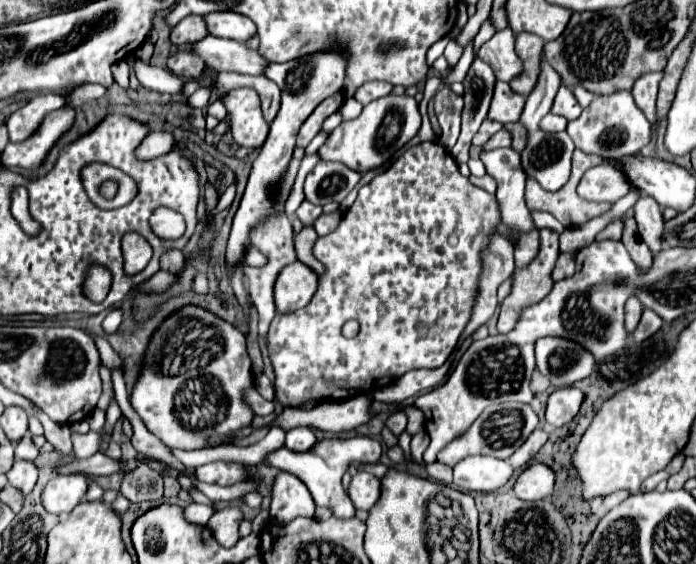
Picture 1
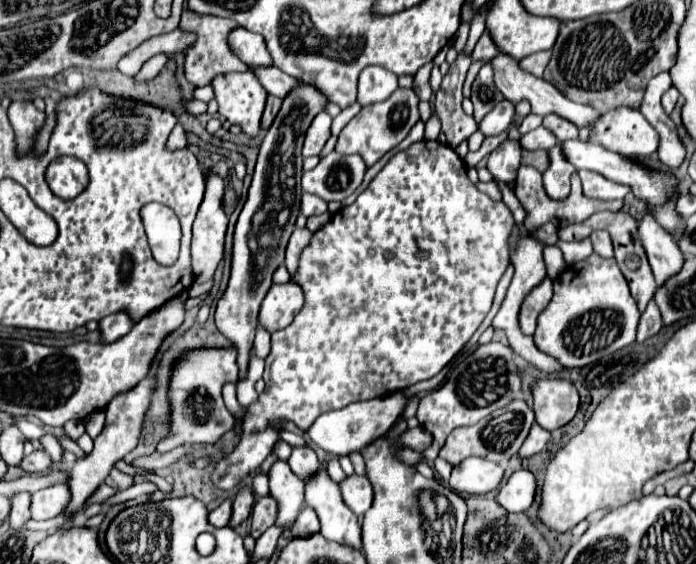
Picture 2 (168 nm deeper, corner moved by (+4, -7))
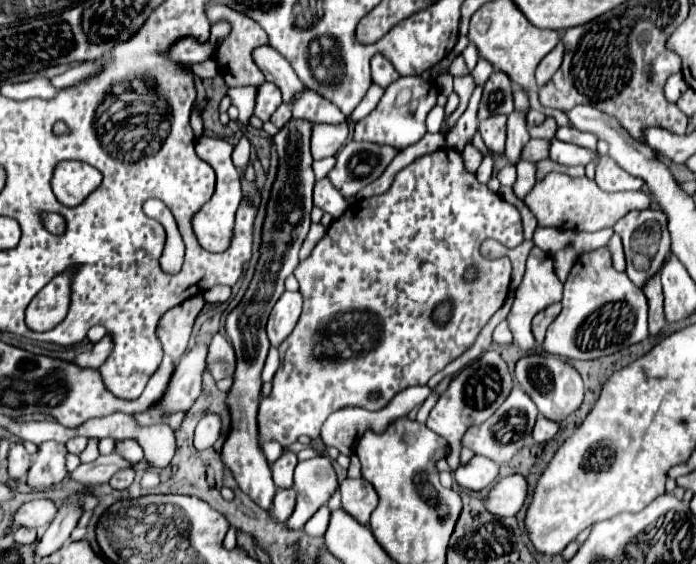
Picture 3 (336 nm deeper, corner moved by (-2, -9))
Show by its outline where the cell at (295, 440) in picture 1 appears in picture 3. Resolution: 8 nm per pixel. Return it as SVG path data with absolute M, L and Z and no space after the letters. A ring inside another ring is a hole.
M315 457L309 461L299 461L295 467L293 487L297 491L297 505L287 525L303 529L313 513L331 499L339 487L339 481L331 461L327 457Z

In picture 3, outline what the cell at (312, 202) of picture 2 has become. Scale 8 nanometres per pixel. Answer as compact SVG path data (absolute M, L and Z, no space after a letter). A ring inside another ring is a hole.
M321 179L315 183L313 201L317 207L321 207L325 213L331 213L335 219L341 217L343 211L347 209L345 197L339 191L335 191L335 187L331 185L329 179Z

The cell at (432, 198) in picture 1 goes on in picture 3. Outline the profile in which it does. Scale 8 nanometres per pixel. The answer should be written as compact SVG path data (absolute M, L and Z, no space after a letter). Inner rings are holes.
M439 149L435 153L423 155L419 159L415 159L409 167L405 167L403 171L397 173L393 185L375 197L369 199L361 199L357 203L353 203L337 221L333 221L327 229L327 235L315 245L313 253L299 263L299 267L295 269L295 277L299 281L299 293L303 295L303 313L293 329L293 333L279 345L281 351L281 367L275 373L273 379L273 391L269 397L261 399L259 405L259 437L261 443L275 439L281 443L283 449L287 449L291 443L295 443L301 435L307 435L311 439L319 437L319 429L325 423L325 419L333 413L339 411L343 407L363 407L367 411L379 411L383 407L387 407L387 403L403 389L413 387L413 385L427 385L427 381L439 373L449 361L453 361L455 357L459 357L467 347L471 347L471 343L475 341L475 335L479 335L479 331L485 327L485 323L495 315L495 311L503 305L503 301L507 299L509 293L509 281L511 281L511 261L507 257L489 261L485 257L481 257L479 247L485 239L497 239L501 241L505 247L513 249L517 245L523 243L523 223L521 223L521 215L517 211L517 207L513 207L511 203L507 203L503 197L499 197L497 193L489 191L487 185L479 183L475 175L471 175L465 167L463 167L463 157L459 151L455 149ZM467 267L477 267L479 269L479 277L471 283L467 283L463 279L463 273ZM443 299L451 299L453 301L453 315L451 321L445 327L437 327L435 321L431 321L431 311L435 309L437 303L441 303ZM379 391L381 399L371 401L369 393Z

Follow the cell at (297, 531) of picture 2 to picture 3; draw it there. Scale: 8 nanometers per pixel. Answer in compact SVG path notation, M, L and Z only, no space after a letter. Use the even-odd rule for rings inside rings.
M323 505L323 507L305 523L305 531L307 531L307 533L315 533L315 535L323 535L323 533L327 531L329 517L331 517L331 511L327 509L327 505Z

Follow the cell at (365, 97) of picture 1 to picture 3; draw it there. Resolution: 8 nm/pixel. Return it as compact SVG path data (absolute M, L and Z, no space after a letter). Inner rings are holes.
M375 55L371 59L371 75L373 75L373 83L377 83L381 87L391 85L399 77L399 73L391 65L391 61L385 59L383 55Z

